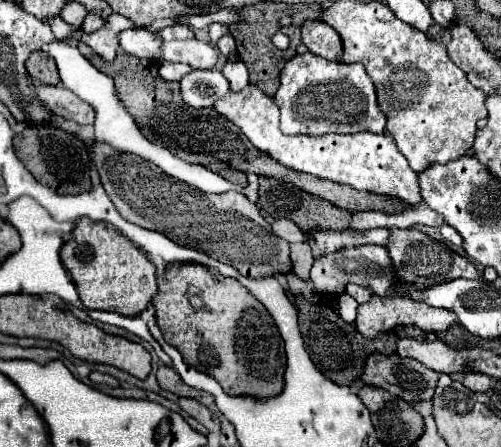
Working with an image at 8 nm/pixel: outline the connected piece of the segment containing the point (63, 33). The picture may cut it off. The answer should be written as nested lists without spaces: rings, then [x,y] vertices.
[[[56,17],[56,19],[48,21],[48,23],[50,23],[52,33],[54,33],[54,37],[56,37],[58,41],[66,41],[66,39],[70,39],[70,37],[72,37],[72,33],[80,31],[80,29],[76,29],[74,25],[68,25],[66,21],[62,21],[60,17]]]

